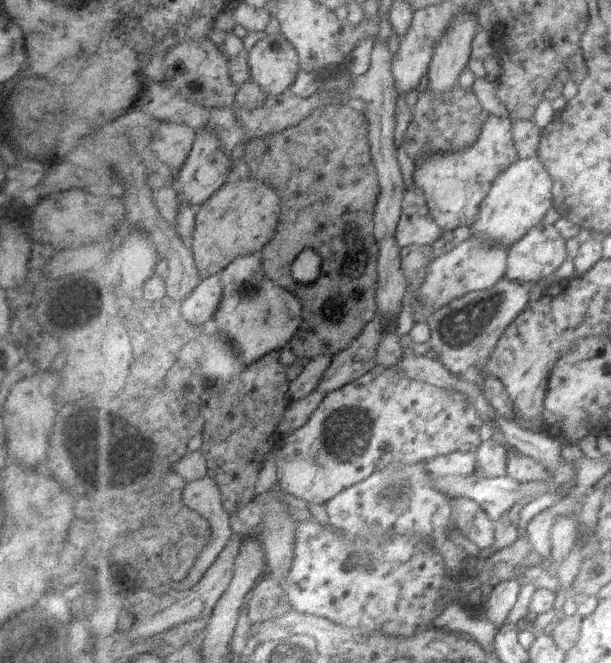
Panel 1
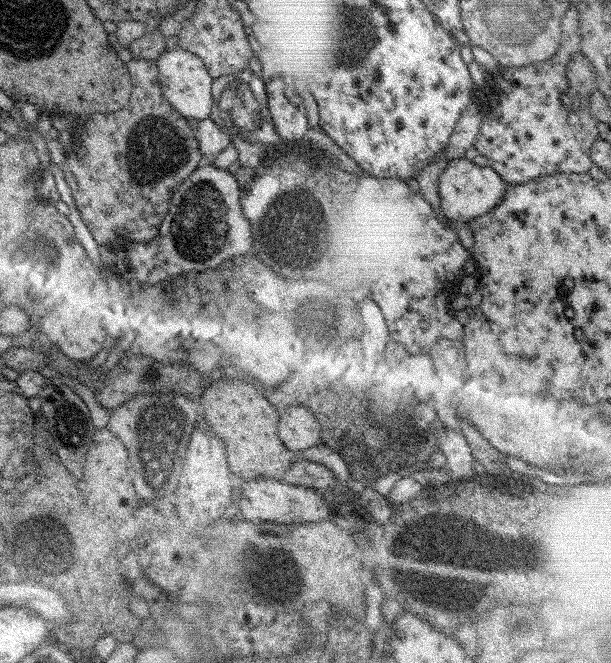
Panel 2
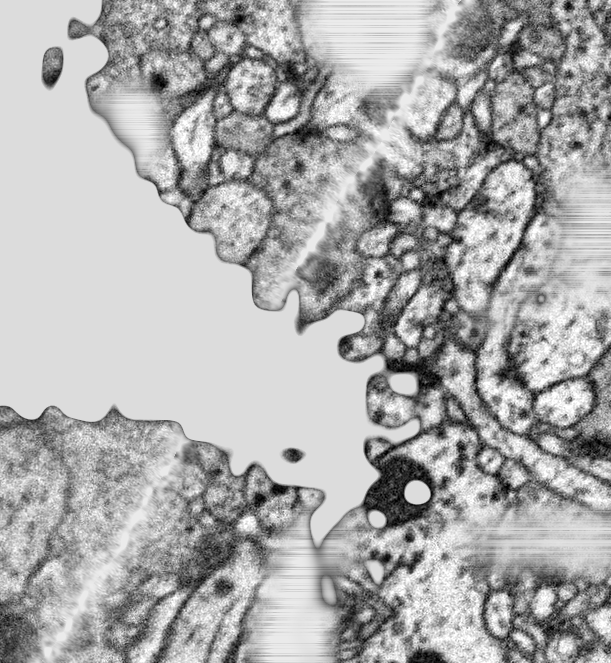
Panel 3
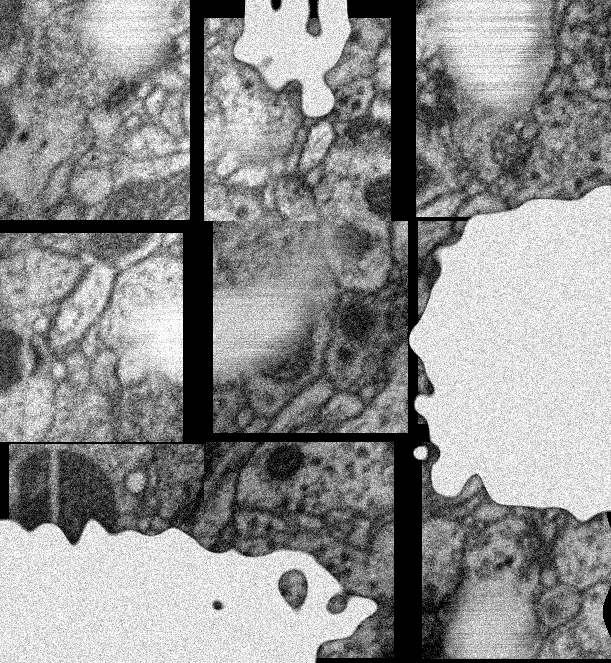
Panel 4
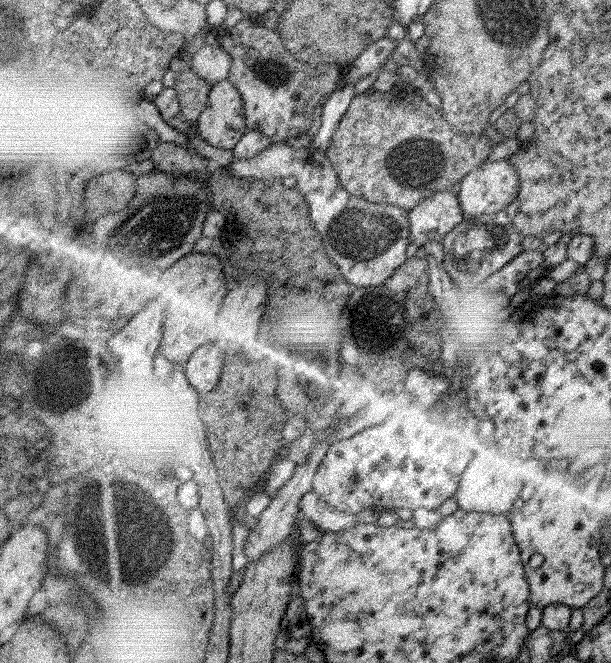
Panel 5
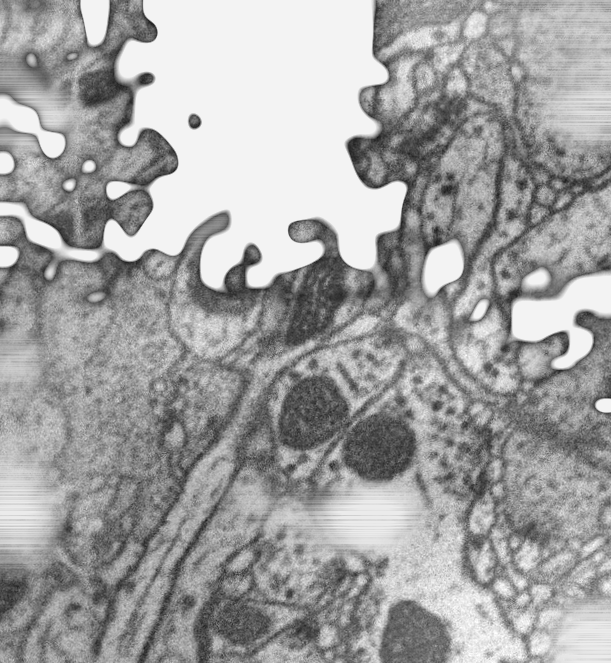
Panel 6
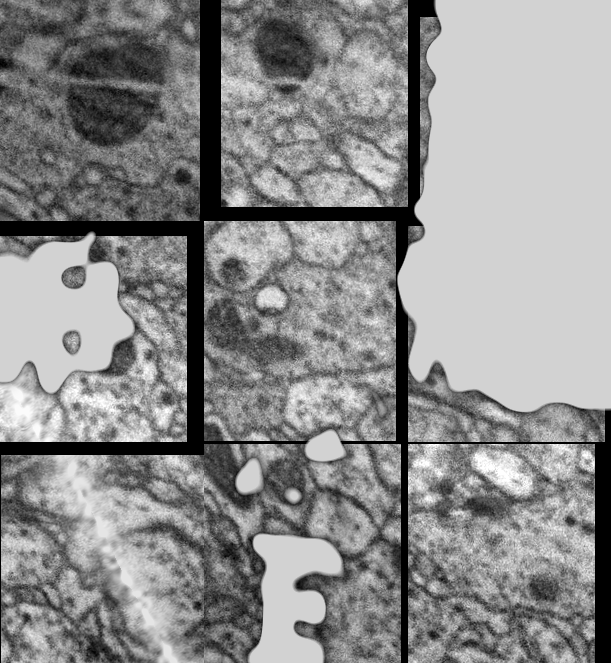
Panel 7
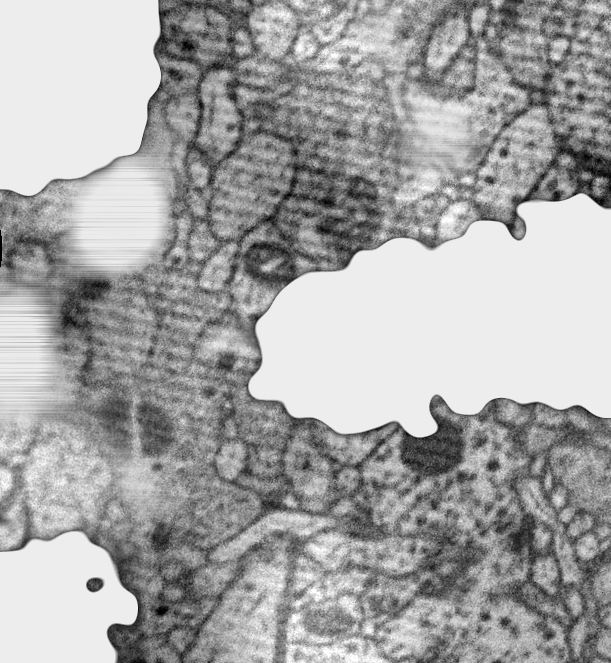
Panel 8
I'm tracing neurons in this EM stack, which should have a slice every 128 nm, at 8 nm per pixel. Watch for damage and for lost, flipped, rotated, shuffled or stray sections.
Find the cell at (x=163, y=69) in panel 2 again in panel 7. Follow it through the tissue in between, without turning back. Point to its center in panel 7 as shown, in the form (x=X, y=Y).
(x=338, y=527)

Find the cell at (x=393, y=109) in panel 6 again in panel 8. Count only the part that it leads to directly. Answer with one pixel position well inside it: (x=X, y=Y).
(x=449, y=38)

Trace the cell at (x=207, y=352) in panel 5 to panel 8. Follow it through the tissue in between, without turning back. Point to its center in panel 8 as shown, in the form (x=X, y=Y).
(x=217, y=276)

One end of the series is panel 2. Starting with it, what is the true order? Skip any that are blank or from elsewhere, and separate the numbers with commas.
2, 5, 4, 7, 1, 8, 3, 6

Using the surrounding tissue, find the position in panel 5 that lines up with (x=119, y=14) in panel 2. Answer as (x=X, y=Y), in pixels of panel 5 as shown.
(x=543, y=101)

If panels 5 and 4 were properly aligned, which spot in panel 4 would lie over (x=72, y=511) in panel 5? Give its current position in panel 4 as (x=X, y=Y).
(x=18, y=485)

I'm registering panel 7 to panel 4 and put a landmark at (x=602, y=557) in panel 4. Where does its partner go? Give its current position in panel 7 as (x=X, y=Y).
(x=27, y=653)

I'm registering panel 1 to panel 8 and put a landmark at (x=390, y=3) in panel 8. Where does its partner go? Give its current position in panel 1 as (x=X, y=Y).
(x=388, y=46)

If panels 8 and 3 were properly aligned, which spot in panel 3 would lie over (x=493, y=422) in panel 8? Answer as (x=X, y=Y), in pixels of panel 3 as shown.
(x=459, y=473)

